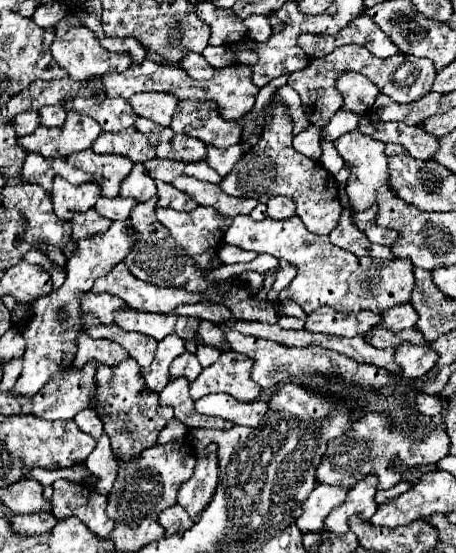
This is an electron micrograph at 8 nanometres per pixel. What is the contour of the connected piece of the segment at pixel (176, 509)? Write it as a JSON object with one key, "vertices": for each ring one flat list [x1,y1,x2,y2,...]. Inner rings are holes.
{"vertices":[[174,505,160,513,160,525,166,529,166,535,172,535,176,531,188,529,190,525,194,525,194,521,190,521,190,515,186,513,186,509,182,509,180,505]]}

